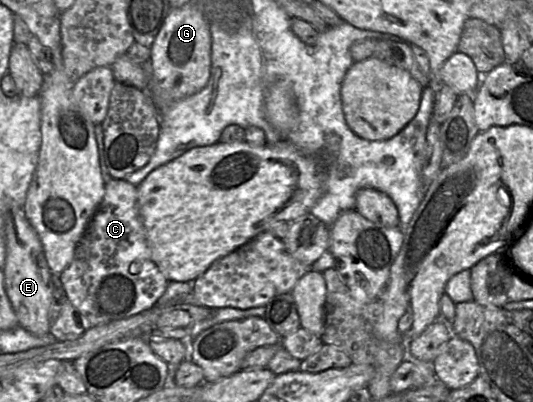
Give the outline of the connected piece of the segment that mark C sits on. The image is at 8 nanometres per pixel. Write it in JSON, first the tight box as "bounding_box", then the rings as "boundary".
{"bounding_box":[59,179,169,327],"boundary":[[[113,179],[106,185],[103,200],[76,246],[71,263],[59,274],[59,279],[66,298],[78,310],[88,327],[127,319],[156,305],[169,282],[152,259],[141,220],[137,187],[124,179]]]}

